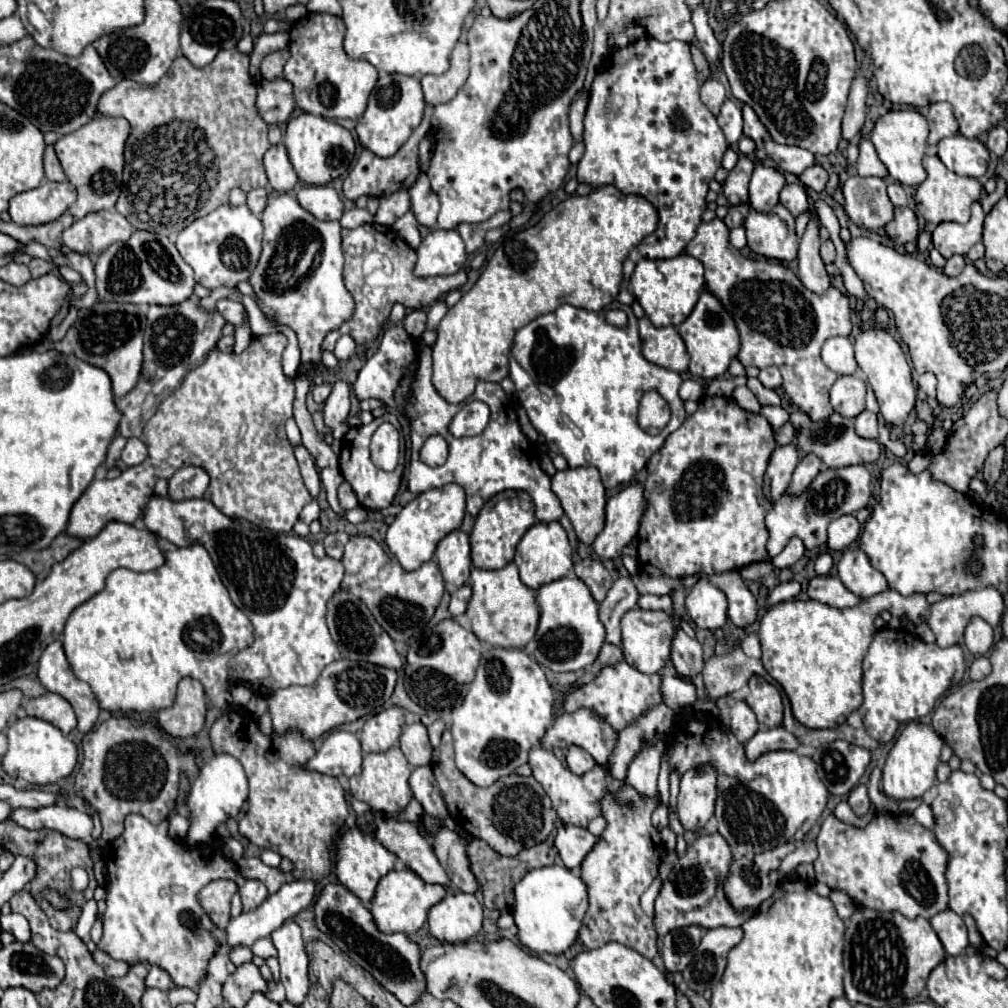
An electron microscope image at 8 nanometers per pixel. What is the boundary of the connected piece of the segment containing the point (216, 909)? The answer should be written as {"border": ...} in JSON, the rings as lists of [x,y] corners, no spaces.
{"border":[[[218,879],[218,881],[210,881],[198,893],[200,905],[210,915],[210,919],[216,923],[216,927],[222,931],[226,929],[226,923],[230,923],[230,899],[236,891],[238,887],[234,881]]]}

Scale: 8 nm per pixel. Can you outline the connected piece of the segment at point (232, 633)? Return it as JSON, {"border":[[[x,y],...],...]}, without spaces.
{"border":[[[200,543],[168,551],[168,563],[156,571],[136,573],[130,569],[116,569],[106,577],[106,587],[76,607],[66,621],[62,635],[64,653],[74,675],[86,681],[100,707],[106,711],[160,711],[174,703],[176,685],[182,677],[198,679],[212,707],[220,711],[232,709],[228,661],[232,653],[252,643],[252,623],[232,603],[228,589]]]}

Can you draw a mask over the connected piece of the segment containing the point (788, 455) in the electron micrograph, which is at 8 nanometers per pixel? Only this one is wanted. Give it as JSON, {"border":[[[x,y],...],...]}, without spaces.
{"border":[[[796,445],[776,447],[776,451],[770,457],[768,471],[766,471],[768,483],[770,483],[770,489],[766,489],[766,499],[770,503],[776,503],[786,493],[796,463],[798,463],[798,449],[796,449]]]}

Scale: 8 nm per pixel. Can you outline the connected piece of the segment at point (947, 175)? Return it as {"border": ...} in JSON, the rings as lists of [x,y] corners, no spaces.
{"border":[[[936,155],[924,157],[924,169],[928,173],[926,181],[916,187],[916,207],[920,215],[938,225],[942,221],[956,221],[956,223],[968,223],[970,219],[970,205],[980,201],[982,197],[982,185],[974,177],[960,177],[954,171],[950,171]]]}

